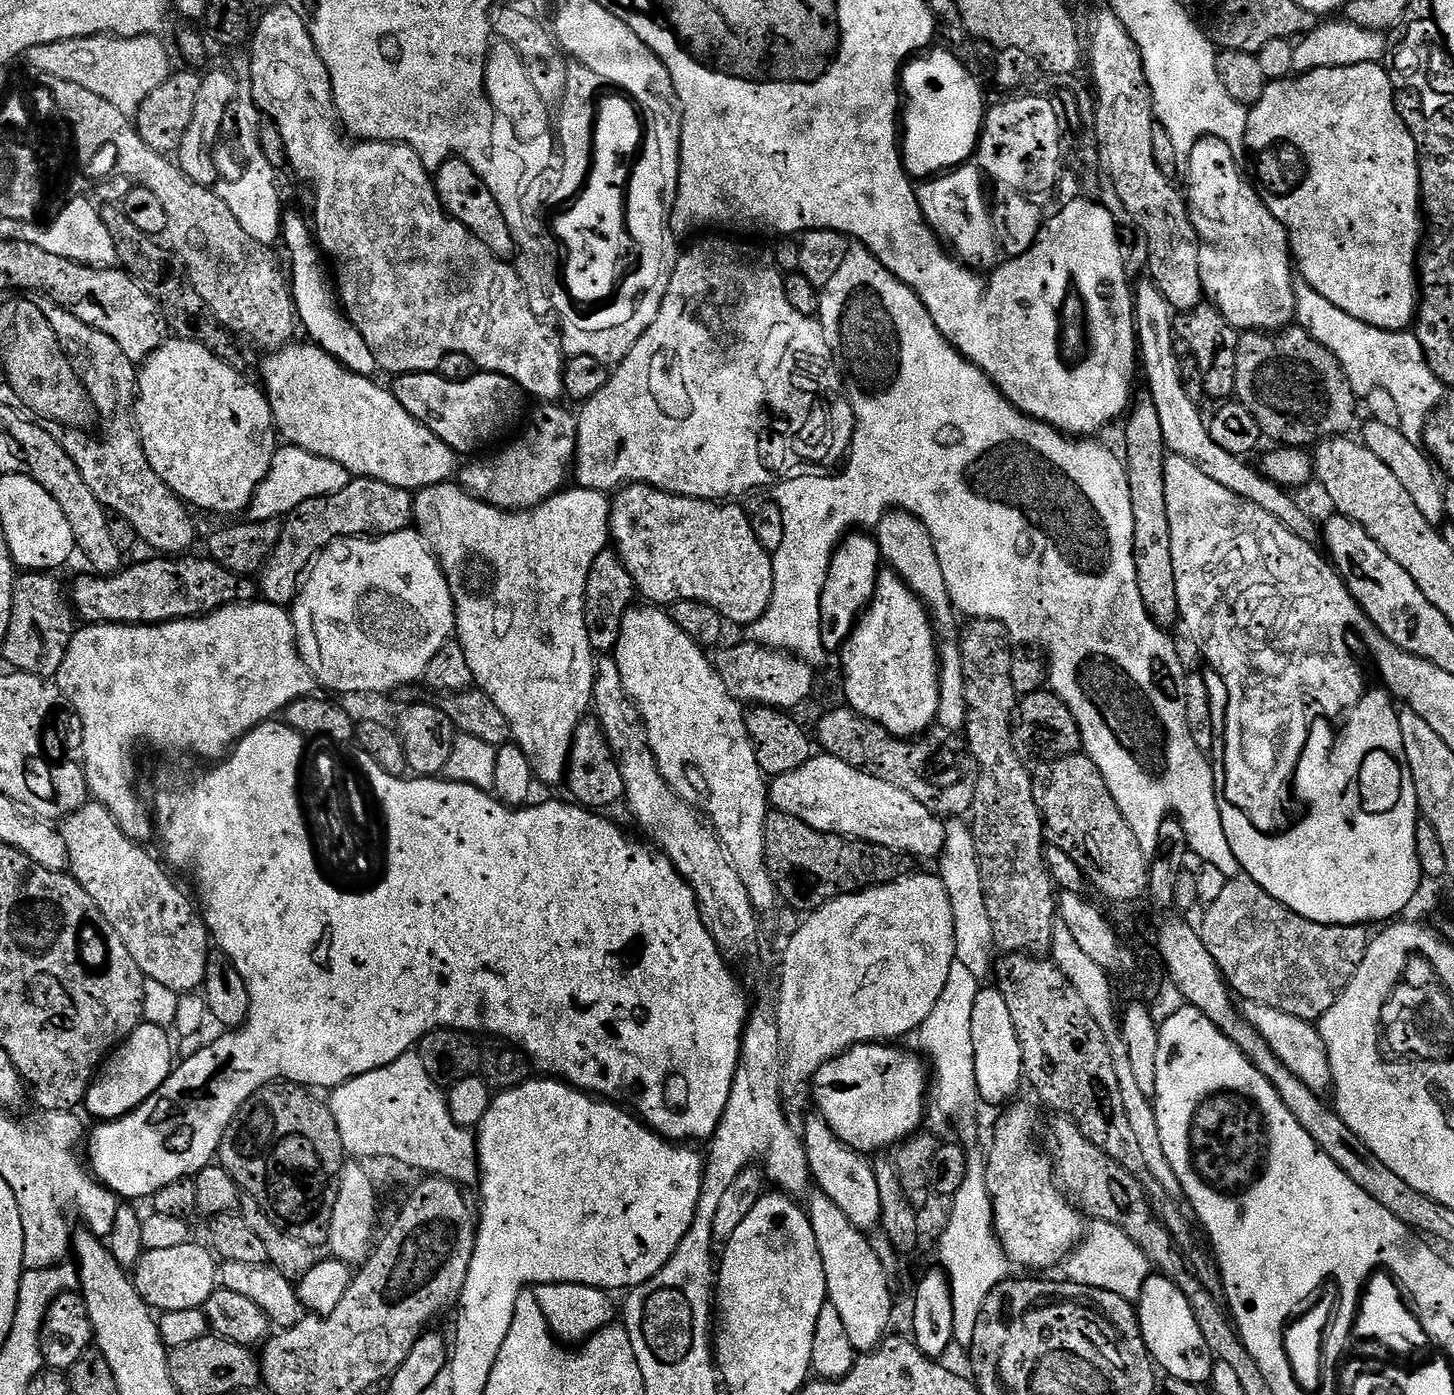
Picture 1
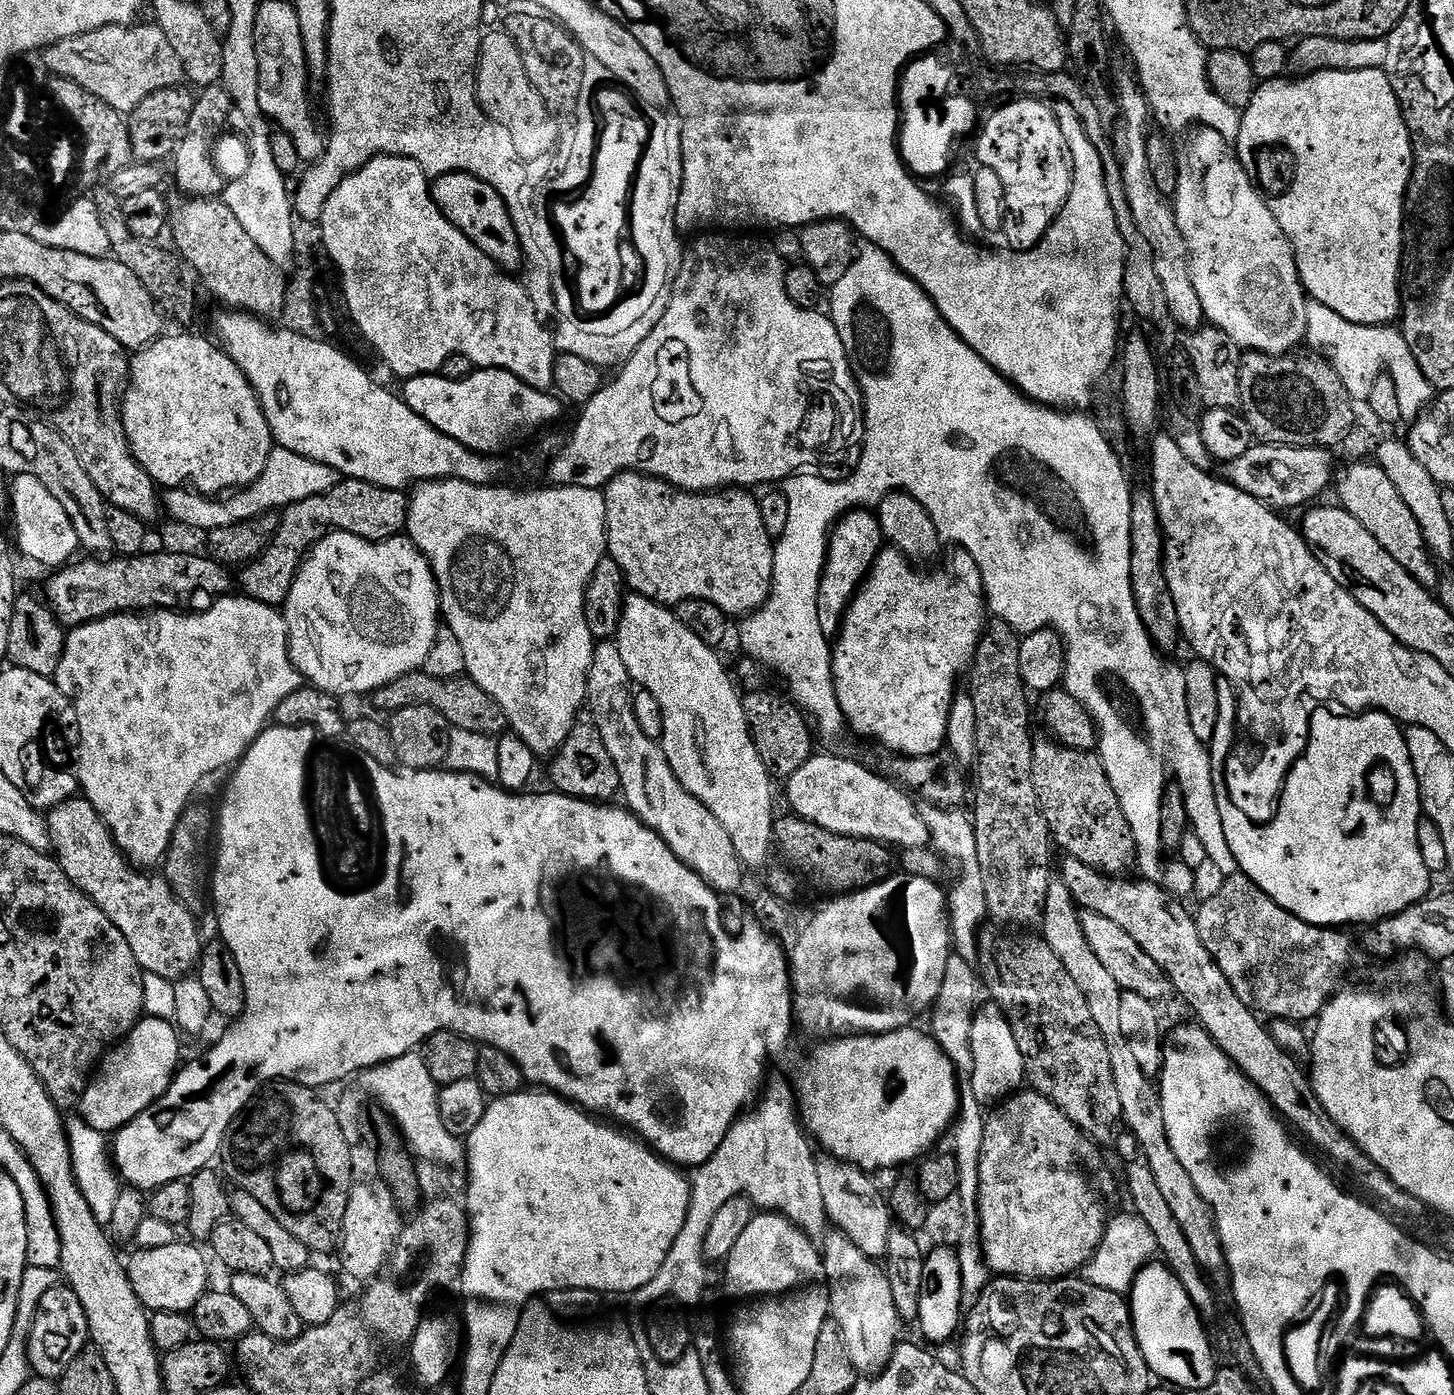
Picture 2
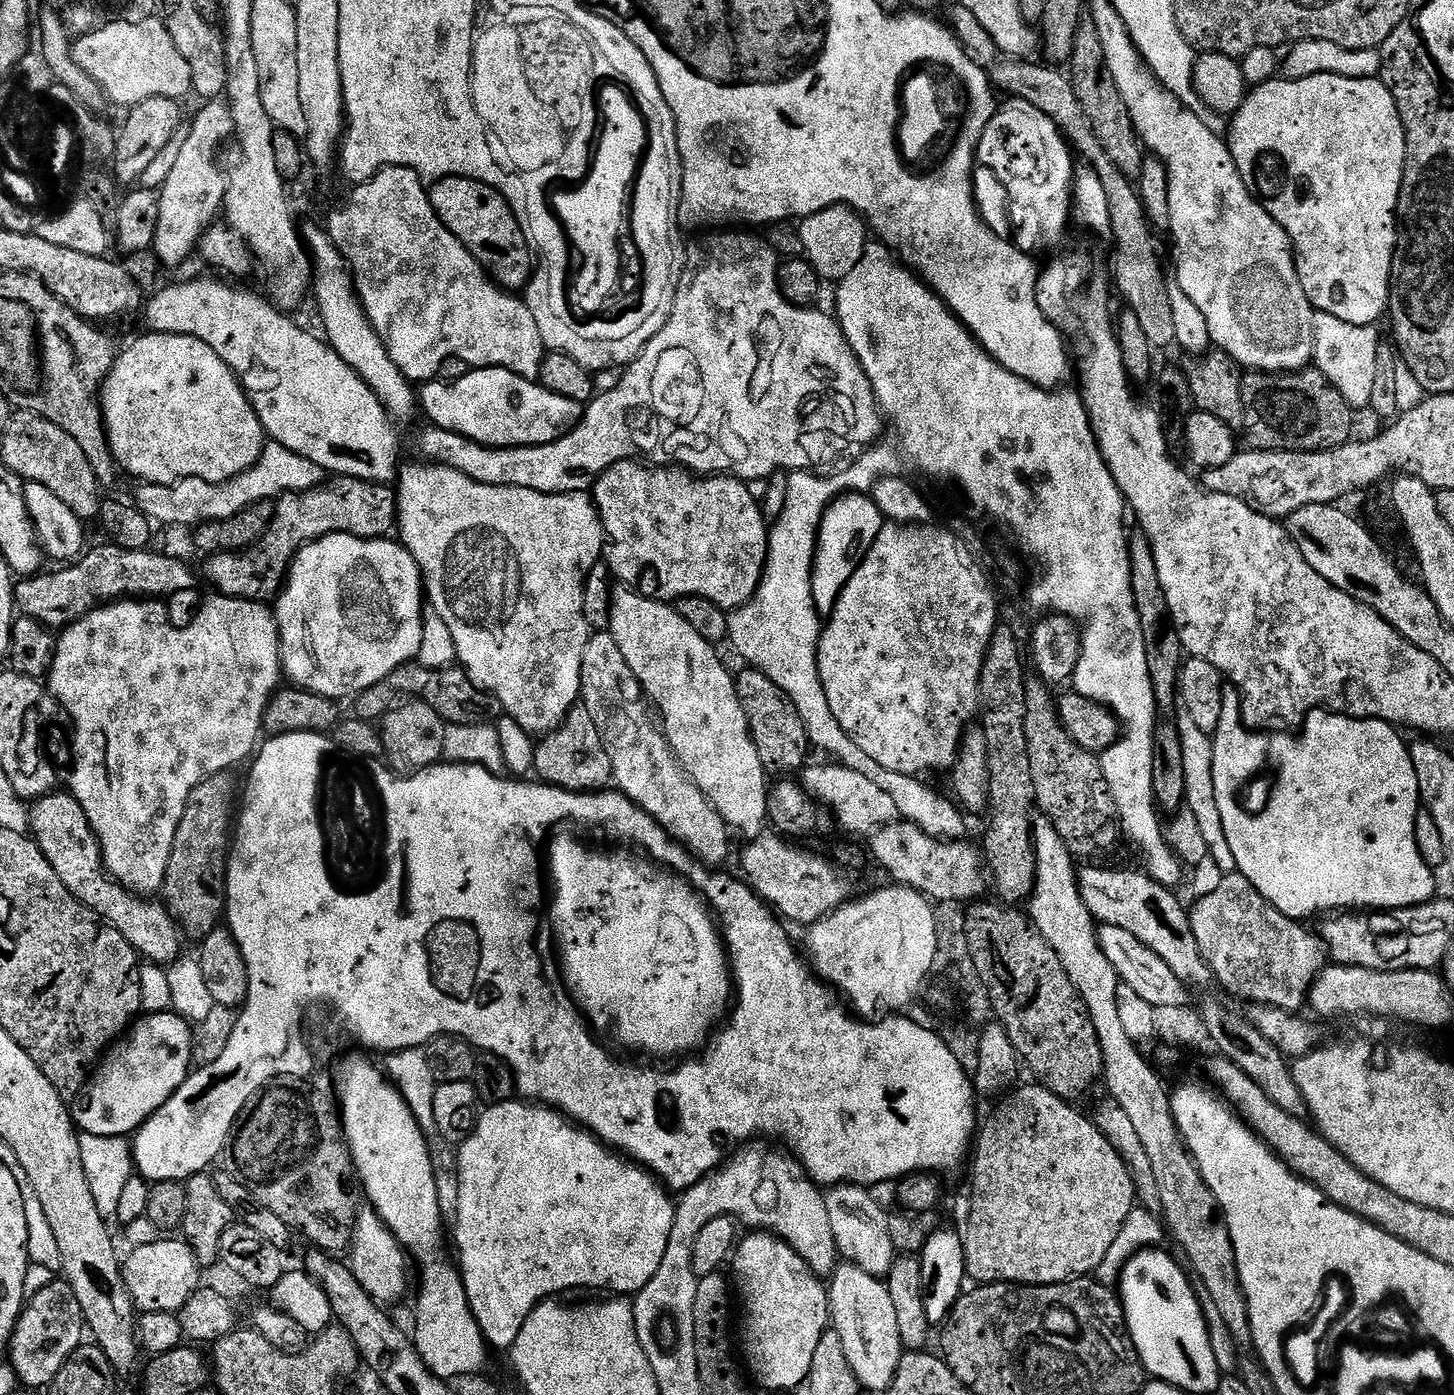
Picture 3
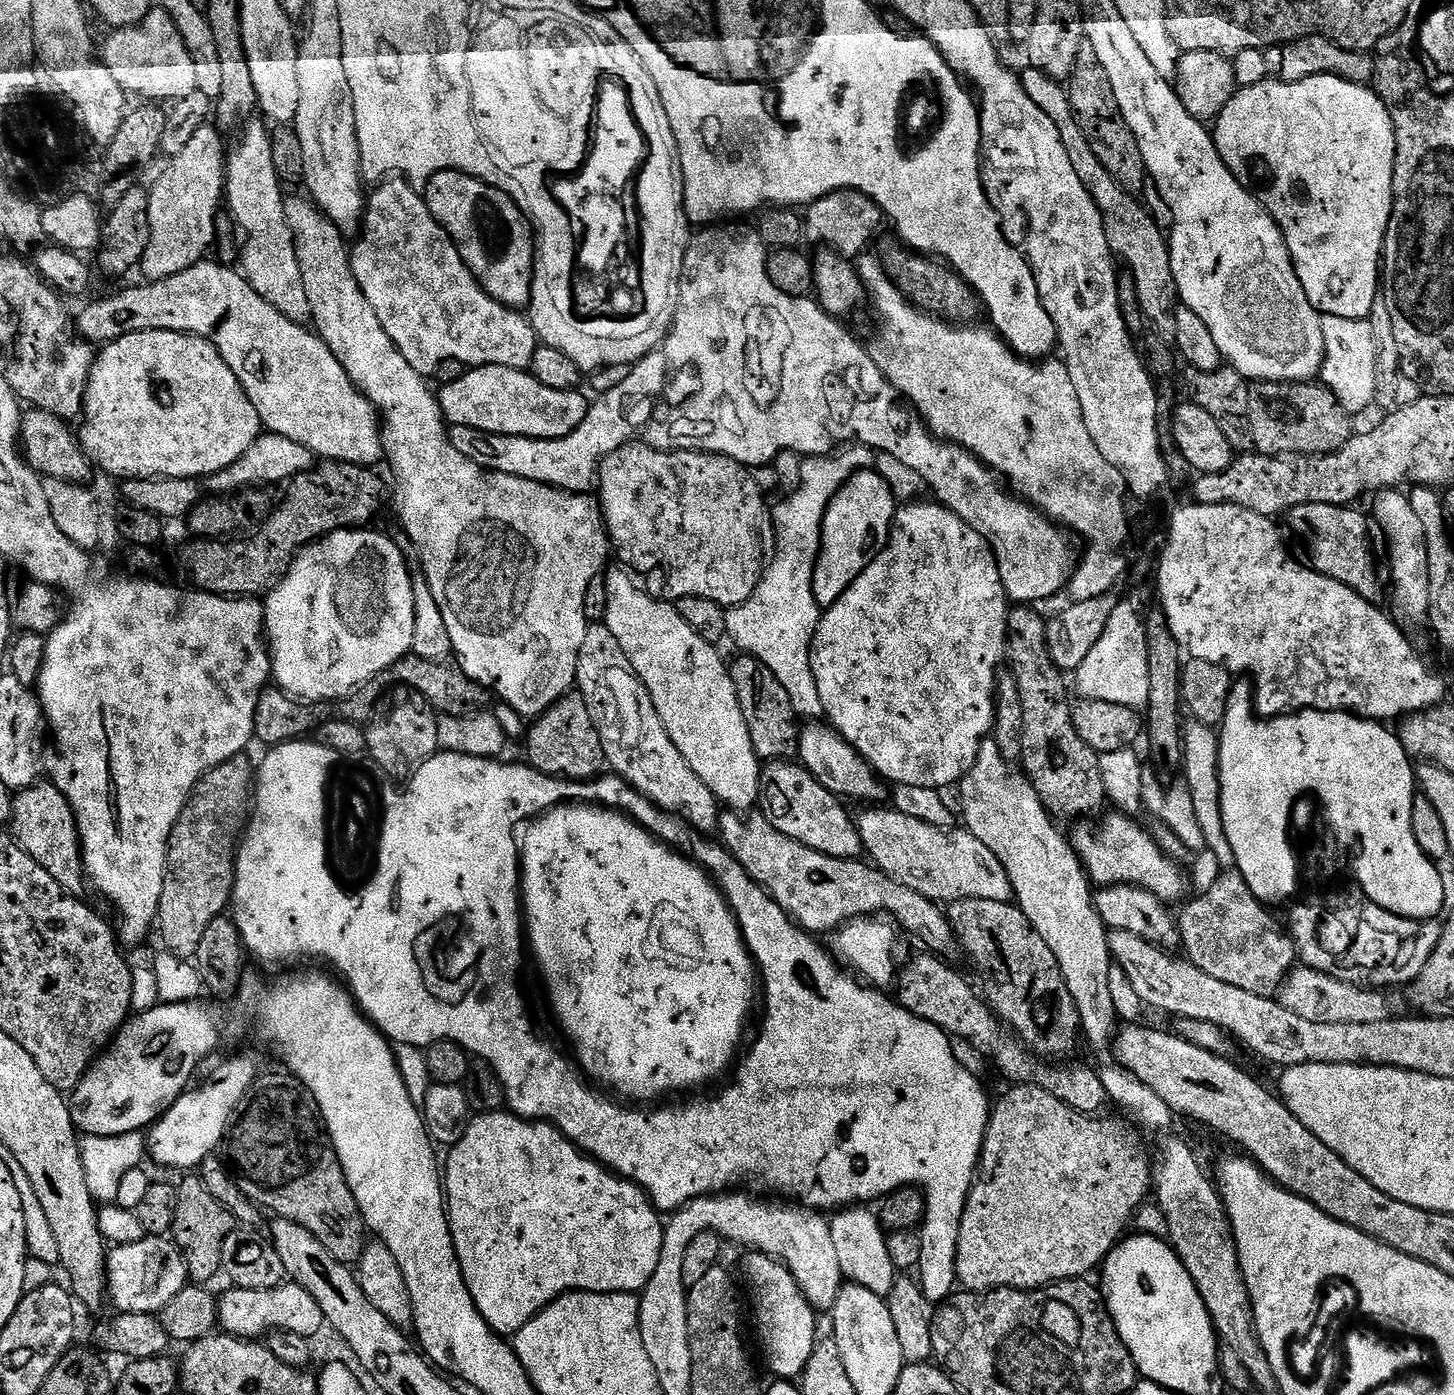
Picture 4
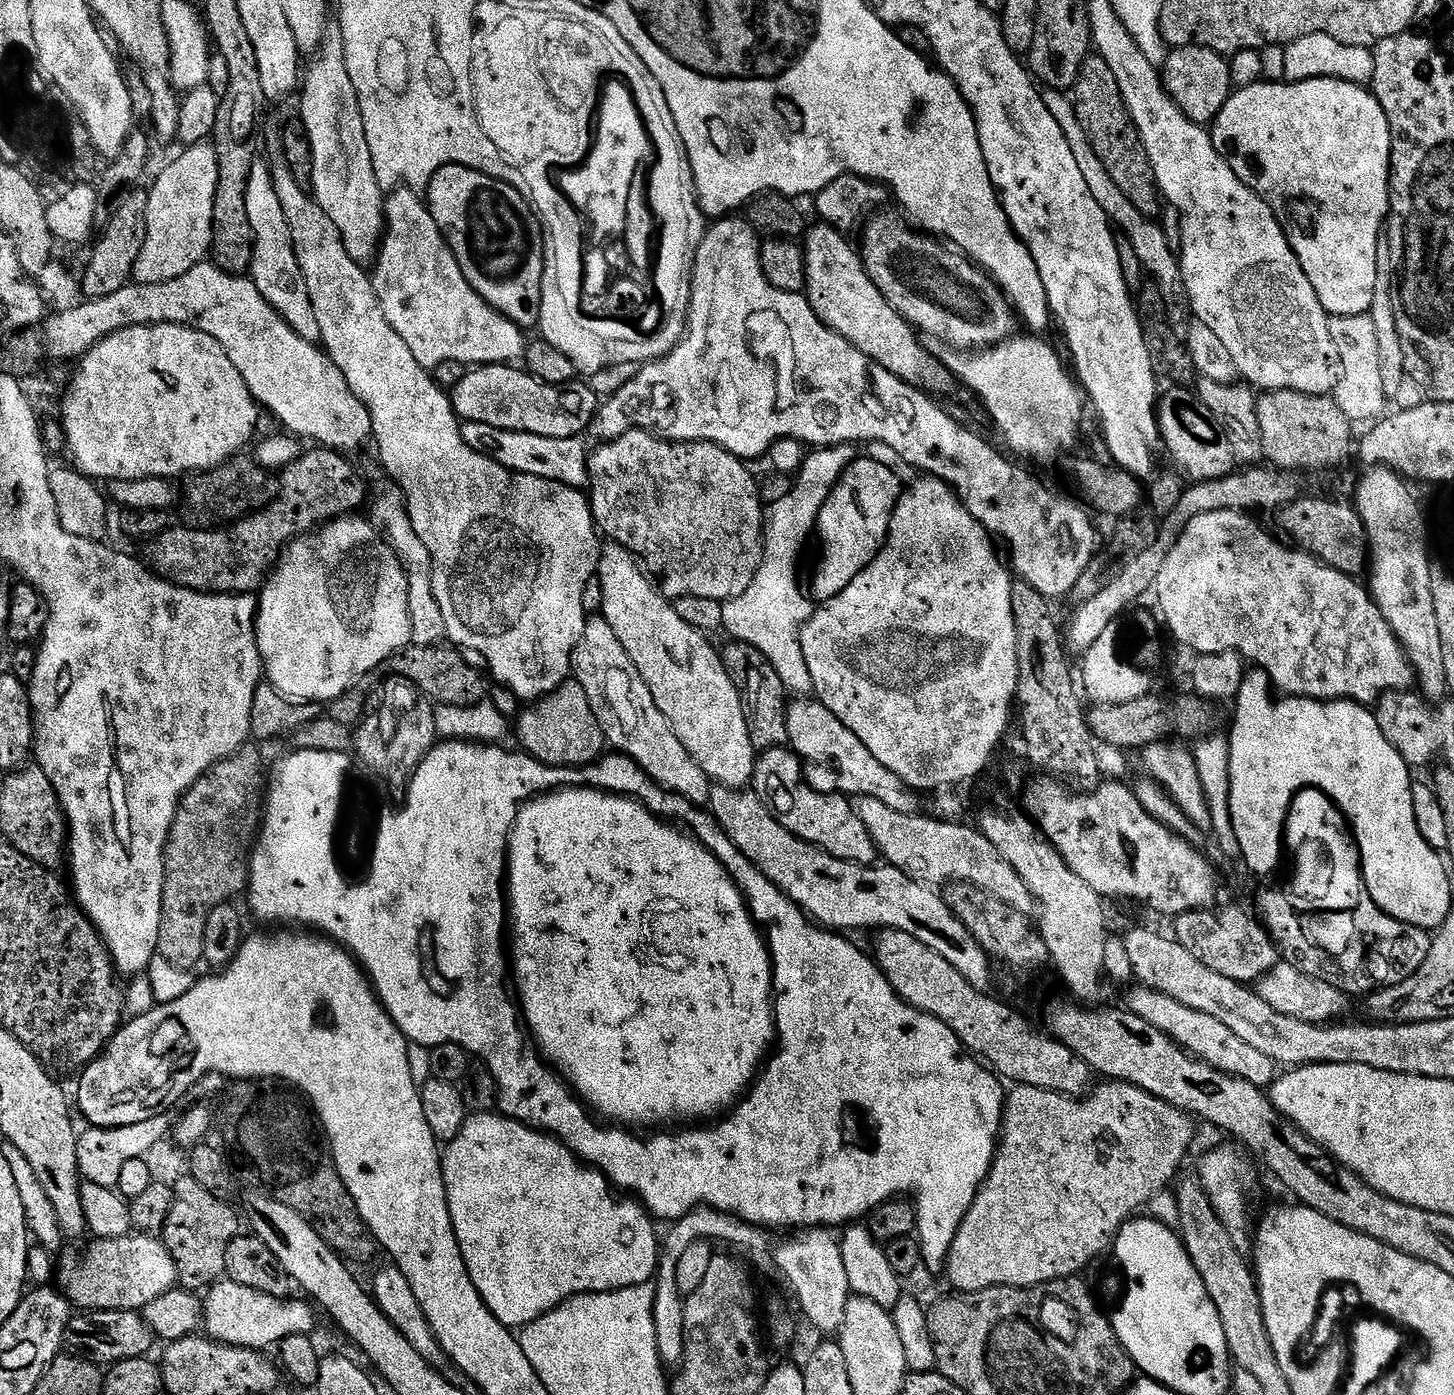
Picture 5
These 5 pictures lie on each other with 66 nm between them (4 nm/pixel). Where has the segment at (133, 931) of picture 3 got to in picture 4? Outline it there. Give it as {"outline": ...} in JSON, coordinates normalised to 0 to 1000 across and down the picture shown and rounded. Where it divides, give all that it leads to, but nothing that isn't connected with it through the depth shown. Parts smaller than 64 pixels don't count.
{"outline":[[[25,561],[17,565],[8,574],[7,596],[11,604],[16,606],[19,612],[34,629],[37,629],[45,639],[55,644],[58,641],[59,623],[58,611],[55,606],[55,596],[52,591],[52,584],[48,575],[35,561]]]}

